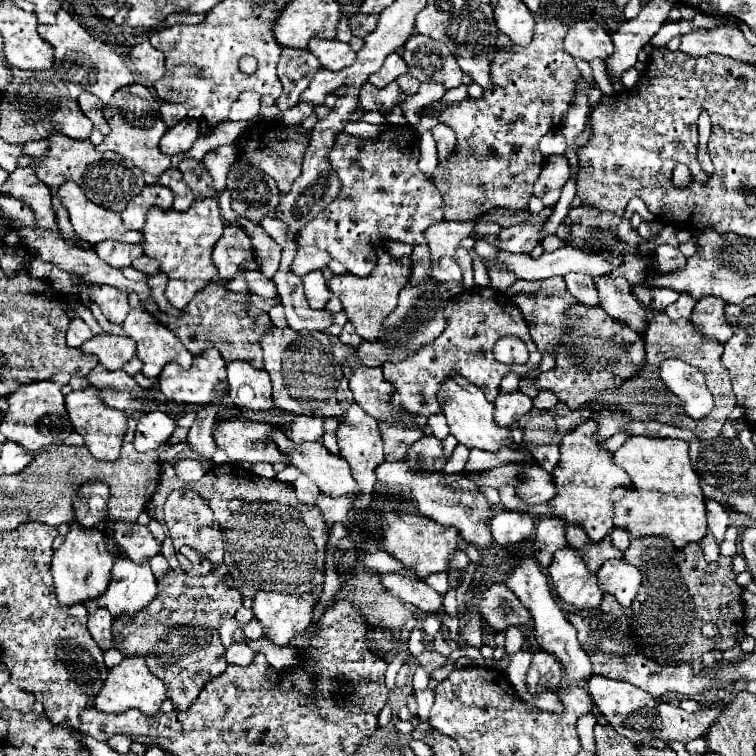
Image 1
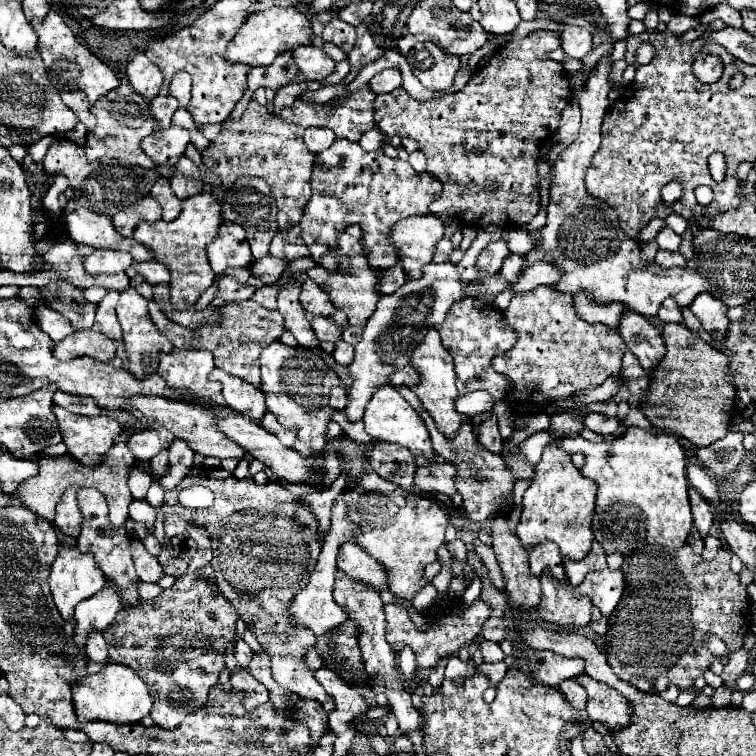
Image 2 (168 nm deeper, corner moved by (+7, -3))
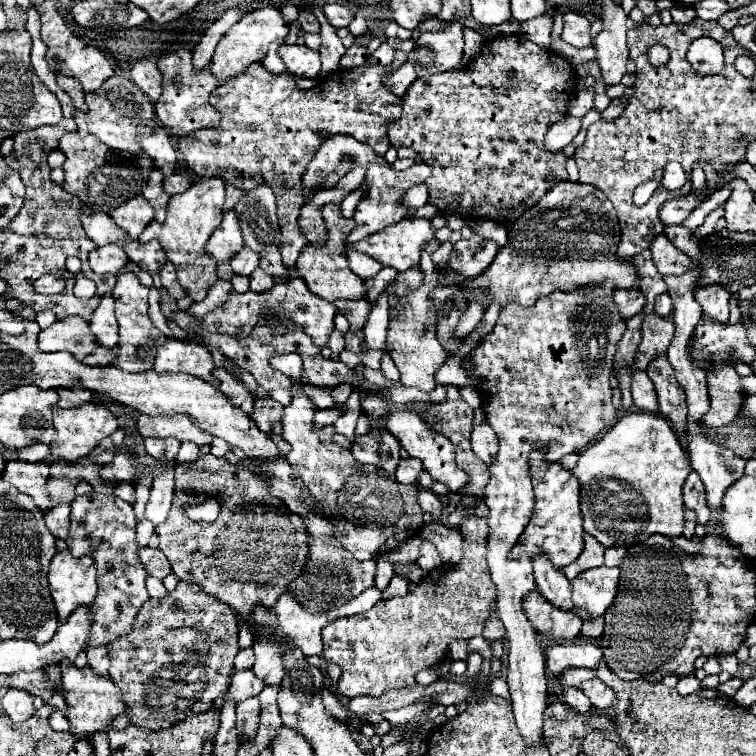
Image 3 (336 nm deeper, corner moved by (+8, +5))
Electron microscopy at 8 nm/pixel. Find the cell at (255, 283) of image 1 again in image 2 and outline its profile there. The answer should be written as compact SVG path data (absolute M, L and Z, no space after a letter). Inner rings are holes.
M221 275L215 281L215 285L219 287L219 291L217 291L215 299L211 301L211 305L229 303L229 301L245 301L245 299L251 299L253 293L255 293L255 287L241 283L235 277L229 277L229 275Z

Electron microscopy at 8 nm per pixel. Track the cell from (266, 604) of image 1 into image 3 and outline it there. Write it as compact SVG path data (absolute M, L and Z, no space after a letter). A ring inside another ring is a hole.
M234 671L226 699L230 699L234 705L238 705L240 701L258 695L264 687L266 685L262 683L262 679L252 675L252 671Z

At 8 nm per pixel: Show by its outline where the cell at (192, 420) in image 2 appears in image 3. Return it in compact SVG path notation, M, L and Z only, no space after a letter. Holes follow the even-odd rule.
M141 414L137 419L137 430L144 437L176 437L178 441L192 441L198 447L210 445L214 439L210 433L200 431L200 427L194 427L188 415L150 417Z

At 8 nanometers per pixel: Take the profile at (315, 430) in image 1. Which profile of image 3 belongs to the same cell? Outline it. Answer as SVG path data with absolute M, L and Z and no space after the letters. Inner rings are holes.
M272 397L268 399L254 399L254 411L250 419L258 425L260 431L264 433L282 433L282 405L274 401Z

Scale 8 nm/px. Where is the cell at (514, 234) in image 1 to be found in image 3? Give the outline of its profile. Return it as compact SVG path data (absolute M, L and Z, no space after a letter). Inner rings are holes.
M472 235L468 241L460 239L454 243L454 251L448 259L448 267L468 279L482 275L486 267L494 261L494 255L498 253L498 245L494 241L480 239L478 235Z

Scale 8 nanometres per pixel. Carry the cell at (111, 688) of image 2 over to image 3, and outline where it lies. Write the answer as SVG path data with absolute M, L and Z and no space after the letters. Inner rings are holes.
M66 661L60 663L62 669L62 691L66 693L66 705L68 705L68 715L66 719L70 721L70 733L76 739L90 739L94 733L104 731L108 727L108 723L118 717L122 713L122 709L126 709L126 705L122 705L122 693L118 691L118 687L114 687L112 679L100 679L98 675L94 675L94 671L90 671L90 667L82 667L78 669L74 663Z

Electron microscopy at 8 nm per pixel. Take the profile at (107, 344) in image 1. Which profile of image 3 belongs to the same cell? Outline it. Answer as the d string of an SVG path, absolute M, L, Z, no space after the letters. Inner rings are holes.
M66 317L50 327L42 329L38 335L38 349L44 353L56 353L56 351L68 351L74 355L74 359L82 361L86 355L90 355L98 345L94 343L94 337L90 335L90 327L82 317Z

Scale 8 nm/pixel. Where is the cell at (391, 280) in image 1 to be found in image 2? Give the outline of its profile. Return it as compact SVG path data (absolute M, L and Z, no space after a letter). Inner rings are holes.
M343 233L339 235L339 251L343 251L343 255L349 257L349 263L351 263L351 271L349 273L327 273L323 267L315 267L315 269L309 269L307 275L317 281L333 299L333 305L341 311L347 313L347 321L349 325L353 327L365 327L367 319L373 315L375 311L375 305L377 301L381 299L381 293L377 291L377 285L381 281L381 271L379 269L373 269L369 265L369 257L365 253L365 247L359 239Z

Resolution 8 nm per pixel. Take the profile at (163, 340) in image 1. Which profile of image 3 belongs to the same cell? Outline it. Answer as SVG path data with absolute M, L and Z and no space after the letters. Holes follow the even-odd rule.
M130 271L120 273L116 287L114 287L114 305L116 305L116 319L120 325L120 341L118 341L118 353L112 361L114 367L128 371L128 373L140 373L154 367L154 347L158 337L162 335L148 317L148 289L138 281L138 277Z

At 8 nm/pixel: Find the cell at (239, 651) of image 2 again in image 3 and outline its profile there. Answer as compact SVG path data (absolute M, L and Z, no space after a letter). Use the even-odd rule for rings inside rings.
M248 647L248 649L242 649L242 651L236 655L236 659L234 659L234 669L238 669L238 671L242 671L242 669L252 669L252 665L254 665L254 653L252 653L250 647Z

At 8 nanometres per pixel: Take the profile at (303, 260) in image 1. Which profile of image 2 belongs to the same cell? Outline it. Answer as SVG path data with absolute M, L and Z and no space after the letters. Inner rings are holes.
M263 257L263 259L259 259L257 263L251 265L251 273L257 275L263 283L271 285L271 283L275 283L275 281L281 277L281 273L283 273L287 267L289 267L289 261L287 261L287 259Z

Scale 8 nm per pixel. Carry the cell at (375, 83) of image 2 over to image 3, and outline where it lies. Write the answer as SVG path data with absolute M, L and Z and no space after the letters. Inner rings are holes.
M408 61L384 79L386 87L390 87L390 91L394 91L398 97L402 97L414 81L416 81L416 71L414 71L414 65Z

